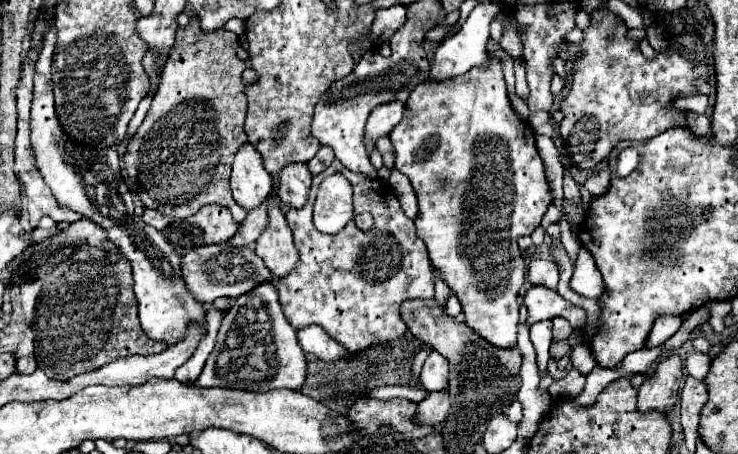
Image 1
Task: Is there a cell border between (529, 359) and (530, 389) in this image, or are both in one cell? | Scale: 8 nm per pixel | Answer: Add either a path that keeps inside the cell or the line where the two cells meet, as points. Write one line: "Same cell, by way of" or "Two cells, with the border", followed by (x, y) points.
Same cell, by way of (529, 374)

